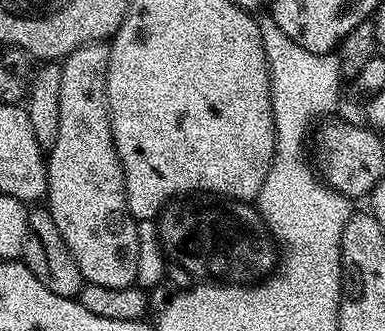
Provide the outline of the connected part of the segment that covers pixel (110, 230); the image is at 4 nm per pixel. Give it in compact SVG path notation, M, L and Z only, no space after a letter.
M106 41L88 42L62 59L61 65L61 125L57 144L49 148L47 159L46 209L50 210L61 240L69 248L77 268L81 268L84 283L101 284L101 288L125 288L136 285L139 267L139 228L137 219L127 207L127 189L123 166L111 131L111 110L107 106L107 69L111 47Z

